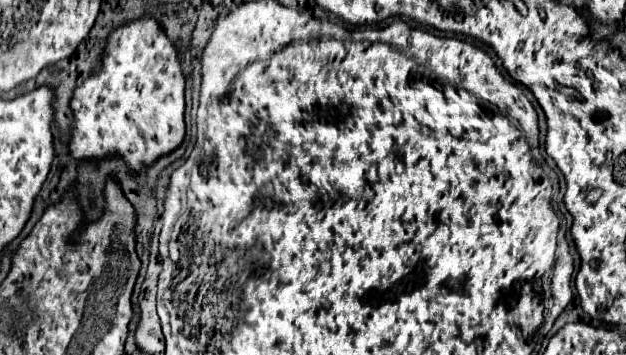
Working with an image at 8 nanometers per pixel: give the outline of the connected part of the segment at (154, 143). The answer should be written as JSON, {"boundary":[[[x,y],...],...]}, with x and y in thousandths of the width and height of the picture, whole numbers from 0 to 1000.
{"boundary":[[[212,56],[190,73],[171,113],[165,186],[120,248],[113,304],[120,321],[120,366],[110,394],[120,445],[149,445],[193,434],[209,479],[228,479],[251,439],[280,423],[296,383],[296,214],[286,186],[283,141],[248,56]]]}

